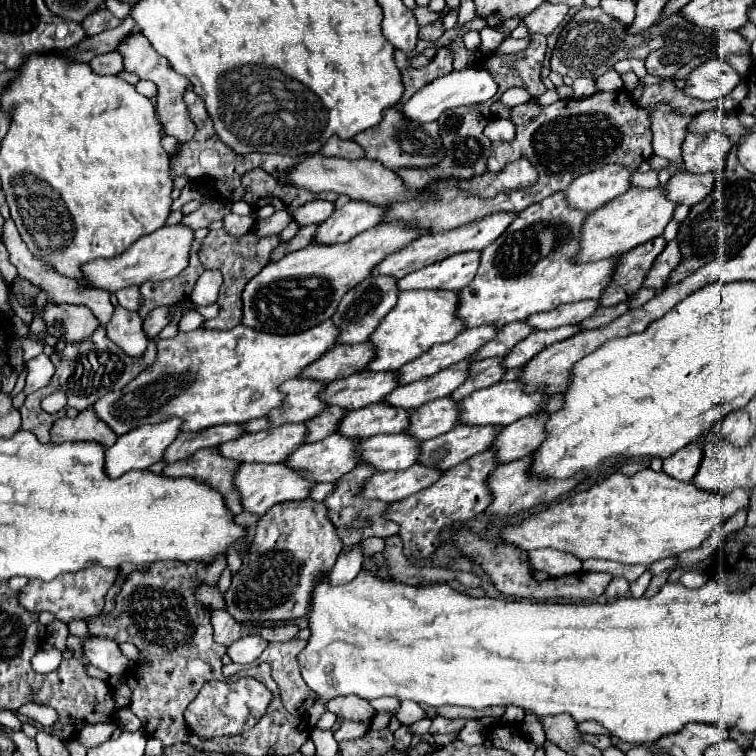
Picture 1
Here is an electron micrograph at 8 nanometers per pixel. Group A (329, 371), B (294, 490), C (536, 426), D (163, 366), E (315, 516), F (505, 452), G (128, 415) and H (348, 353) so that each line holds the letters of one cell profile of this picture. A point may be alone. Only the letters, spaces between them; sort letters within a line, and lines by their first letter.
A H
B
C F
D G
E

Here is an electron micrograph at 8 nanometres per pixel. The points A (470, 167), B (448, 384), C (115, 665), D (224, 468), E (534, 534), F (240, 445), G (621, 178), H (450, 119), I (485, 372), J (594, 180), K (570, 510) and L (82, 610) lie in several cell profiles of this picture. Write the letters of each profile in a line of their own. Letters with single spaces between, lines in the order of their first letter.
A H
B
C
D
E K
F
G J
I
L

